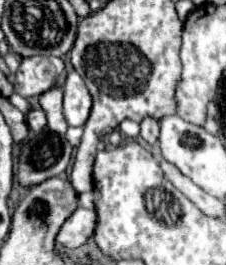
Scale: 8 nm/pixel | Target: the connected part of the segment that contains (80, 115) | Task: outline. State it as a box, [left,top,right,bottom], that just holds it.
[63,70,91,126]

